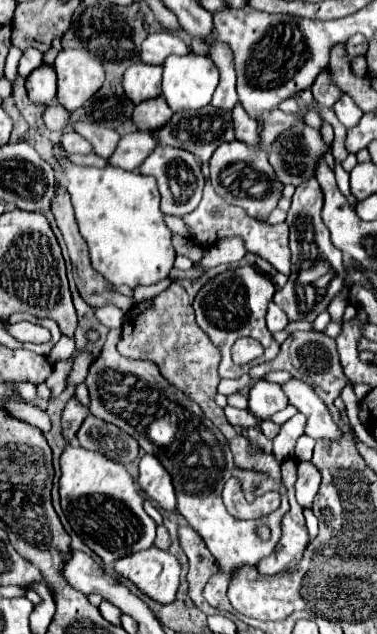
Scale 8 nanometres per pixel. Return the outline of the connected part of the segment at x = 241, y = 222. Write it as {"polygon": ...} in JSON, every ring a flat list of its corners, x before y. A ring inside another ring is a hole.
{"polygon":[[206,183,204,187,204,197,202,203,198,205,196,211,192,211,190,215,184,217,184,223,190,227,190,237,200,243,200,245,214,245,216,241,224,239,224,237,232,237,232,235,240,235,246,241,246,249,250,253,256,253,260,257,264,257,266,261,270,261,280,273,290,275,290,247,288,247,288,225,280,223,280,225,264,225,260,221,256,221,254,217,248,217,240,207,228,205,226,201,222,201,210,183]]}

